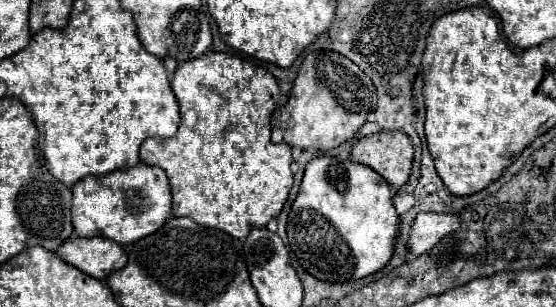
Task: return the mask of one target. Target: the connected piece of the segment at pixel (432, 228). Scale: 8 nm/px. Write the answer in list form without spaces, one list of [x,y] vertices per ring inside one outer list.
[[[424,212],[418,214],[412,226],[410,234],[410,252],[414,256],[424,254],[426,250],[434,248],[444,236],[456,232],[460,228],[458,214],[436,214],[436,212]]]

